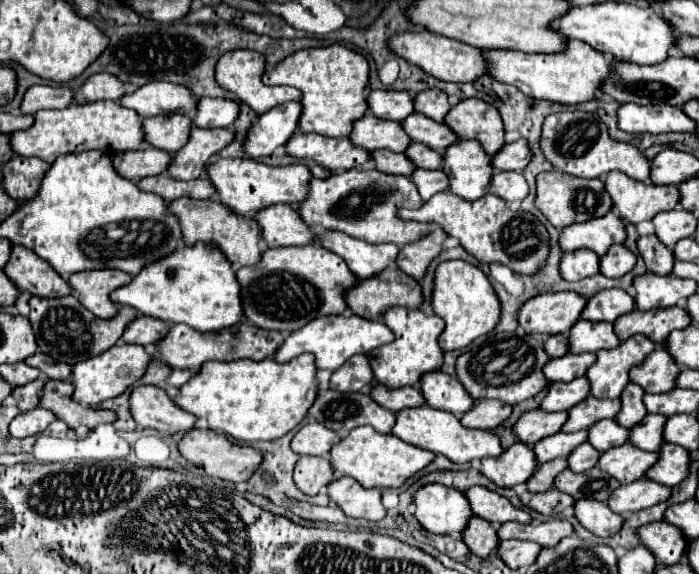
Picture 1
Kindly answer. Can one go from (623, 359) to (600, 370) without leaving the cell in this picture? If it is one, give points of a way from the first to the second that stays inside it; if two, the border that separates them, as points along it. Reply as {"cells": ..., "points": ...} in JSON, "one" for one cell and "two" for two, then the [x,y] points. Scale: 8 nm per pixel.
{"cells":"one","points":[[612,374]]}

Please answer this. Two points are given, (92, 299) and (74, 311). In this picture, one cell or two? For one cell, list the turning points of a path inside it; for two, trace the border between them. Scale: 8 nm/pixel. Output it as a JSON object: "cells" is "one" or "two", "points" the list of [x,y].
{"cells":"two","points":[[72,294],[75,294],[81,305],[84,305],[85,309],[94,313],[95,317],[109,320],[115,316]]}

